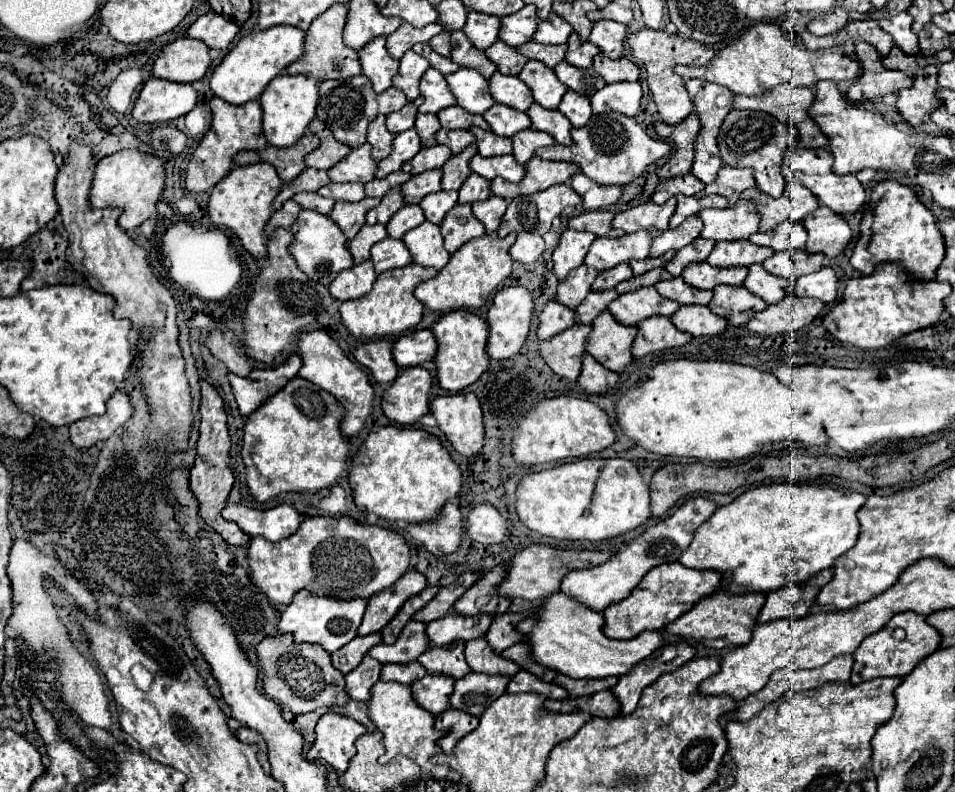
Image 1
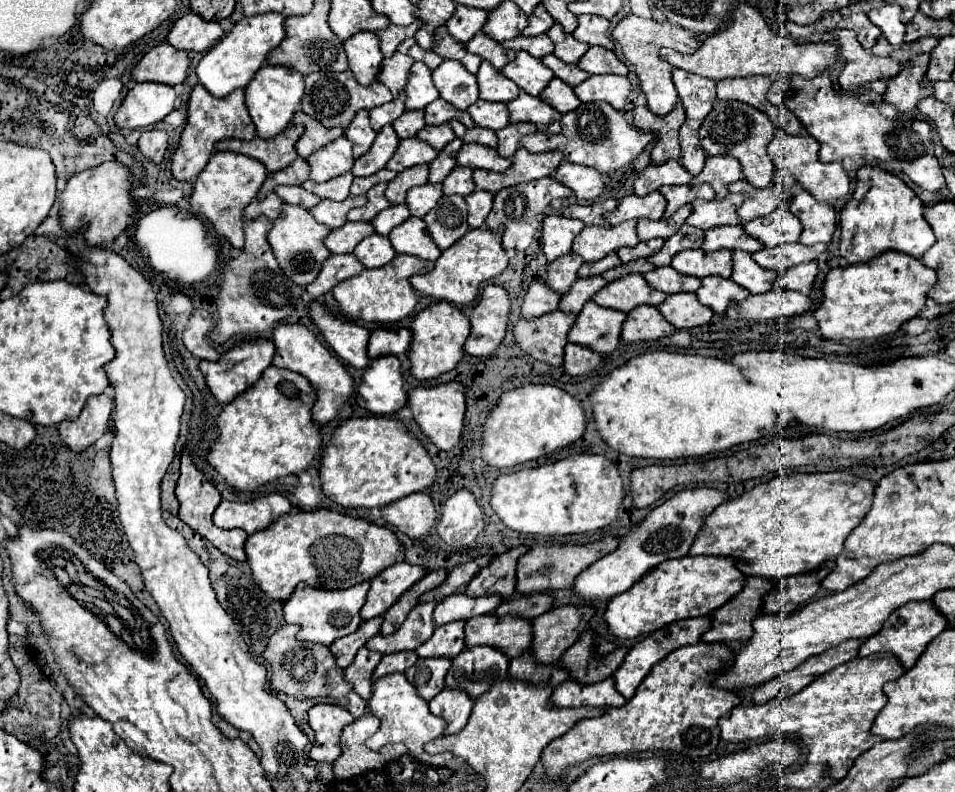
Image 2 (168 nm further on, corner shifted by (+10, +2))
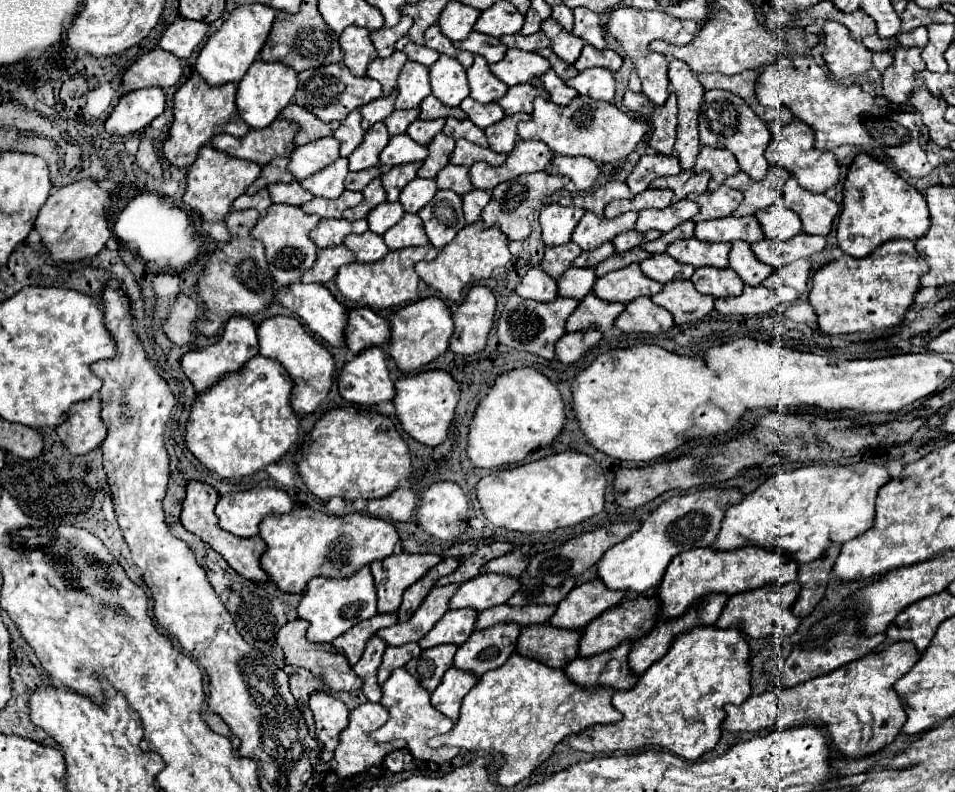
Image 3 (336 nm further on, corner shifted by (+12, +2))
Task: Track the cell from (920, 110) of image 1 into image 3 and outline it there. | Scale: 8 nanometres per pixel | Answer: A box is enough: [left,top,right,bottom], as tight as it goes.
[882,47,924,105]

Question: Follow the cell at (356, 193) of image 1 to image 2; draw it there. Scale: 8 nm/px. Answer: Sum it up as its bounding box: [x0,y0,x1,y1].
[302,173,354,201]

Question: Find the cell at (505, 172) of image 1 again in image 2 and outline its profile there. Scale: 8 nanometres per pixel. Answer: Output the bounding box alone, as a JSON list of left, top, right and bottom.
[456,143,512,173]

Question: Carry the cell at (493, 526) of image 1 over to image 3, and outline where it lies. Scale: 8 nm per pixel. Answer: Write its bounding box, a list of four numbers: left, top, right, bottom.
[416,481,472,541]

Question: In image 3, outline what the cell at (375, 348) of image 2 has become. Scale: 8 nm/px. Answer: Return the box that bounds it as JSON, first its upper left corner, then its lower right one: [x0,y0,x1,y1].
[348,307,390,353]

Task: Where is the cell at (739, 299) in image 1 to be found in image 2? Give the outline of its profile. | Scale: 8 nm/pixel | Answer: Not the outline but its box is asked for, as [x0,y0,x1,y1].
[696,275,750,313]

